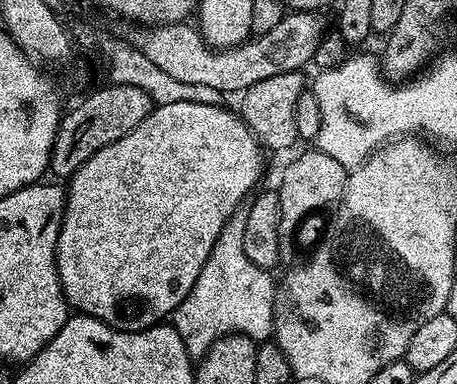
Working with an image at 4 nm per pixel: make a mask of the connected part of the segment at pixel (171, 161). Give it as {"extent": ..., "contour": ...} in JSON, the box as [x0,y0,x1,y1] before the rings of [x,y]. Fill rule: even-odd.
{"extent":[57,102,262,332],"contour":[[[195,102],[156,105],[153,111],[147,114],[147,118],[143,118],[143,122],[139,122],[139,126],[131,130],[131,134],[123,134],[123,138],[119,138],[119,142],[111,142],[111,146],[103,146],[103,150],[91,154],[91,158],[87,158],[87,162],[79,166],[79,170],[67,184],[65,217],[57,239],[57,269],[61,289],[65,292],[70,309],[76,310],[82,316],[94,316],[112,328],[124,332],[138,332],[172,317],[179,302],[183,302],[183,298],[191,294],[191,286],[195,286],[195,278],[199,278],[199,270],[203,270],[223,226],[233,217],[234,212],[242,207],[241,199],[245,195],[248,197],[258,187],[257,179],[261,176],[262,145],[240,115],[236,111],[228,112],[226,108],[222,105],[201,105]]]}

